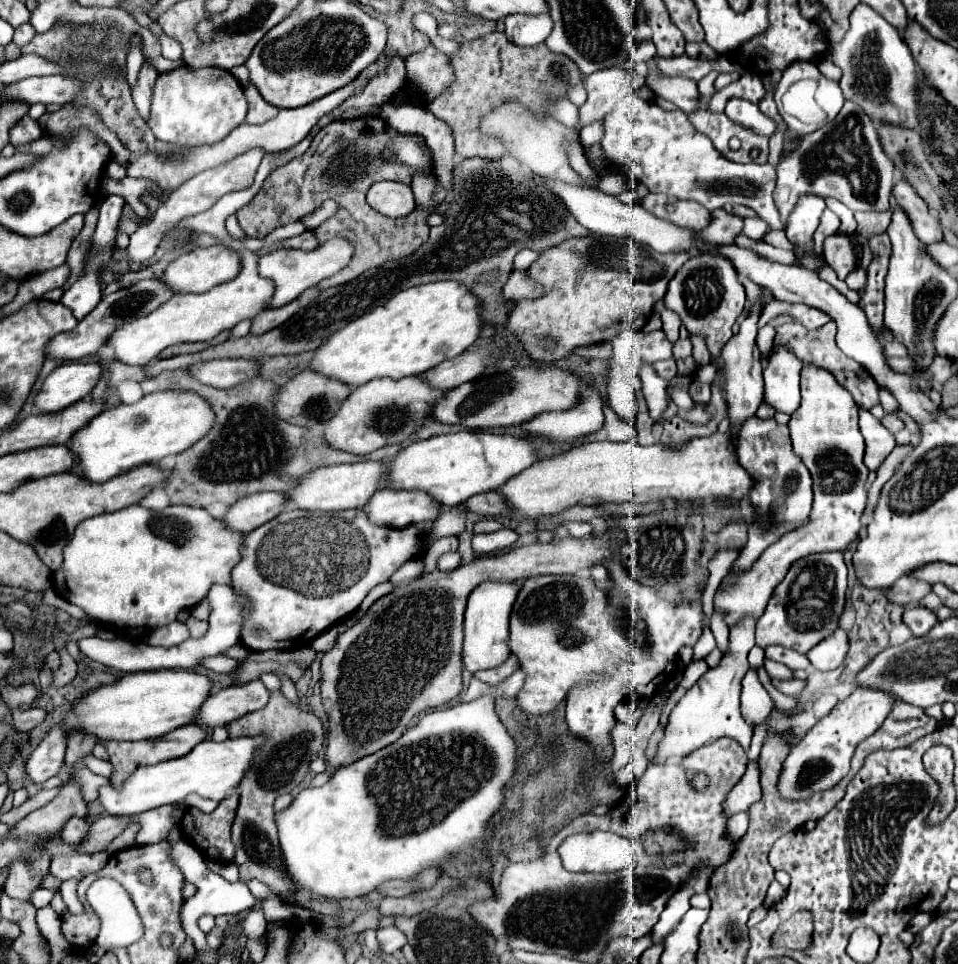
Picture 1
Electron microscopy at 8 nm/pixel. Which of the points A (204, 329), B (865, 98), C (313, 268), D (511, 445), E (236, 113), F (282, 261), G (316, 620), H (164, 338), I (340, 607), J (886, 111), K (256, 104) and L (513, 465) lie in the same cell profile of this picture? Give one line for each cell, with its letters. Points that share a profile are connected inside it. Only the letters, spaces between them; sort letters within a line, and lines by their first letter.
A H
B J
C F
D L
E
G I
K

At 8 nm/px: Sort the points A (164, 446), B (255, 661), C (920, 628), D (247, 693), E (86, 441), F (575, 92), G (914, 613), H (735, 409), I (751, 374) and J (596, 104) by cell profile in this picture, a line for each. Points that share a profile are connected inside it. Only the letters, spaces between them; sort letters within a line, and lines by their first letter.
A E
B
C G
D
F
H I
J

